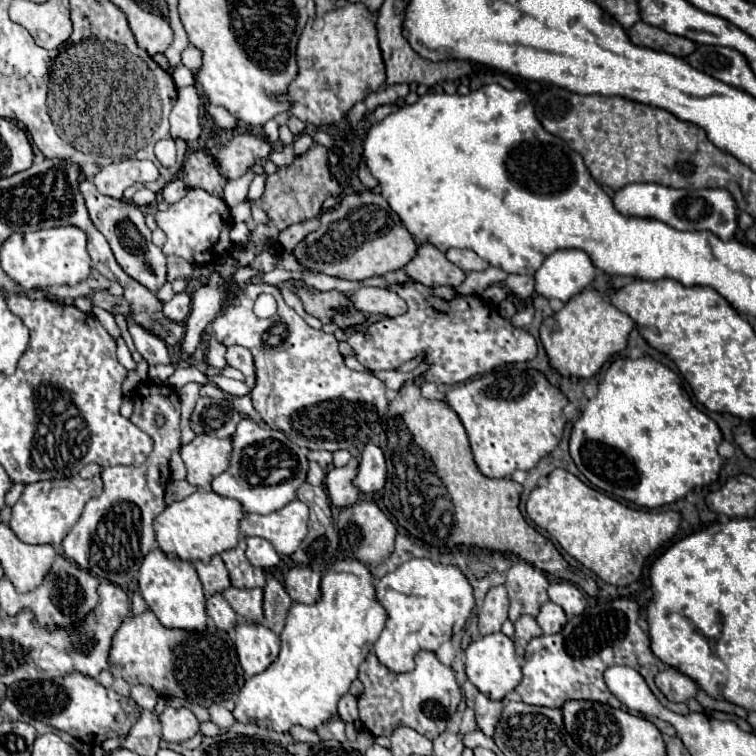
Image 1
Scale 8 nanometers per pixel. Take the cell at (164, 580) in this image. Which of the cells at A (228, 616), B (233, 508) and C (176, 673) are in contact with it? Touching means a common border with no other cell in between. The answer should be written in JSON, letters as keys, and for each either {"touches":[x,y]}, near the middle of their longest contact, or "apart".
{"A":{"touches":[205,610]},"B":{"touches":[173,556]},"C":{"touches":[174,628]}}

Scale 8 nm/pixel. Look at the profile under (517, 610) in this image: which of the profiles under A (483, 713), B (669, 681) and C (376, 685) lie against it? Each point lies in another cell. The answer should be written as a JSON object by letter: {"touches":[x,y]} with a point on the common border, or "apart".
{"A":"apart","B":"apart","C":"apart"}

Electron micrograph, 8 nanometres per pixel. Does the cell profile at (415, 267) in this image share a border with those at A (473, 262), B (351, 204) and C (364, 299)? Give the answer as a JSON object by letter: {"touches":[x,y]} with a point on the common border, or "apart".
{"A":{"touches":[454,264]},"B":{"touches":[412,258]},"C":"apart"}

